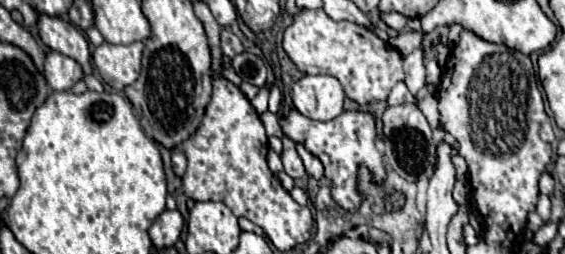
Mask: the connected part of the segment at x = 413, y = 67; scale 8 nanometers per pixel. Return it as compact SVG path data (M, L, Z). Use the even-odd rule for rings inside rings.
M415 49L403 59L403 71L405 71L405 85L411 91L411 95L415 95L425 85L425 65L421 49Z

